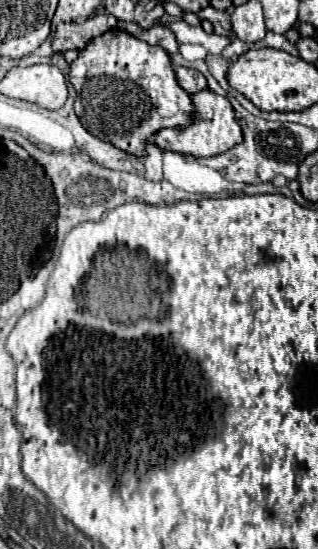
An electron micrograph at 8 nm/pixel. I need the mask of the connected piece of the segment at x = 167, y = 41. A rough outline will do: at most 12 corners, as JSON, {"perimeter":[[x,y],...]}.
{"perimeter":[[119,22],[123,32],[163,46],[169,54],[179,48],[169,28],[155,24],[141,28],[137,22]]}

